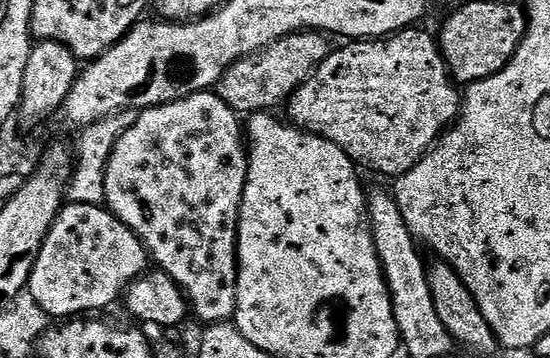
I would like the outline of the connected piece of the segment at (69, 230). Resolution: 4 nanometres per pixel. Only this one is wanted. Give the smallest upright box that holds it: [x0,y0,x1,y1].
[27,204,149,319]

